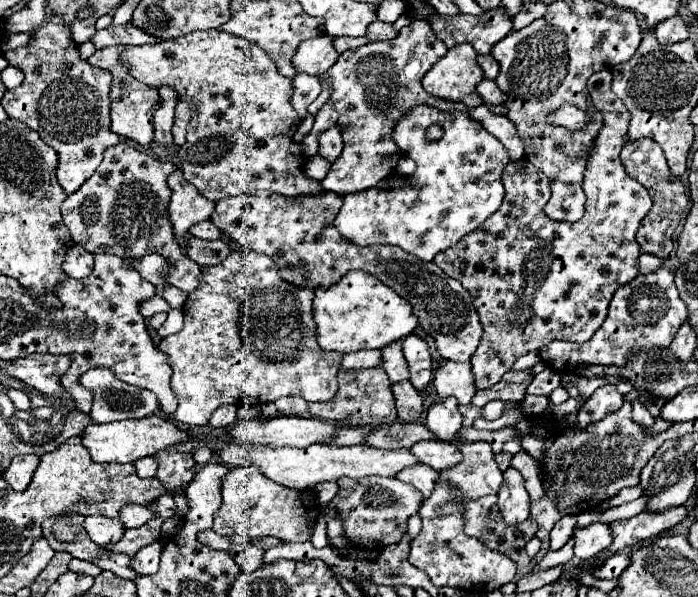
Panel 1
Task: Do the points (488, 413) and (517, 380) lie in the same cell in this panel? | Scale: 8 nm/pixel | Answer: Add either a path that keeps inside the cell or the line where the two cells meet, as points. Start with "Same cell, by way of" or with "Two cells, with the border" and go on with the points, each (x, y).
Two cells, with the border (482, 408), (485, 405), (487, 405), (489, 401), (501, 400), (510, 402)

